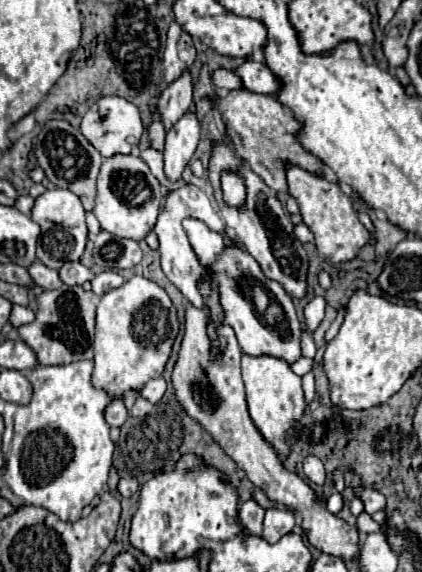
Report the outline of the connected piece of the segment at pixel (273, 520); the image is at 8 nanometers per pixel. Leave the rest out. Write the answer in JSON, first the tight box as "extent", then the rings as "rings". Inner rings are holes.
{"extent":[262,508,294,544],"rings":[[[270,508],[266,510],[264,516],[264,530],[262,530],[262,538],[268,544],[276,544],[282,536],[290,534],[294,530],[294,514],[290,510],[282,510],[282,508]]]}

